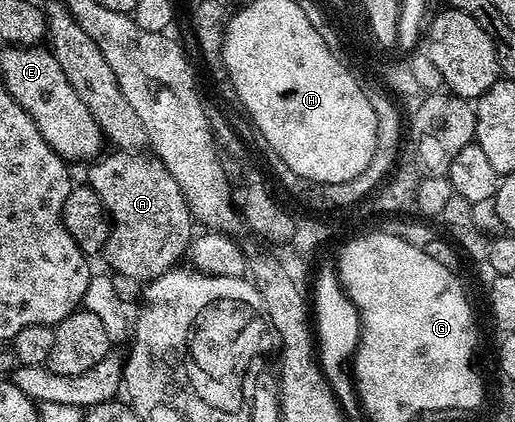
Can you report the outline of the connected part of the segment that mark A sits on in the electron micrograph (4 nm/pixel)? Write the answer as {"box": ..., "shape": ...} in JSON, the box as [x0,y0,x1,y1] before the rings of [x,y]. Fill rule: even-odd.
{"box":[88,150,195,282],"shape":[[[133,150],[125,152],[109,152],[96,157],[88,165],[88,187],[99,194],[105,211],[109,213],[109,240],[105,244],[103,260],[106,260],[115,271],[129,280],[148,282],[170,271],[188,253],[190,241],[195,236],[195,221],[189,203],[185,201],[179,182],[175,182],[172,174],[161,165],[161,161],[152,155],[138,154]]]}

